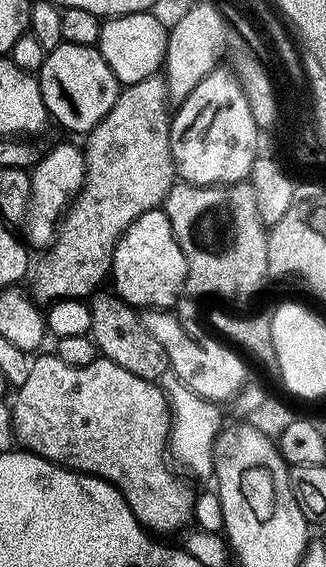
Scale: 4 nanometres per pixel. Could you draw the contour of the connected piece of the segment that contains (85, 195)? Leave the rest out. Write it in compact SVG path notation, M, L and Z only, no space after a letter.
M157 74L142 82L121 87L120 97L114 102L110 114L106 114L102 122L98 122L94 131L87 133L88 145L83 145L82 148L86 166L84 188L72 201L72 206L62 221L62 227L47 253L48 269L44 272L44 280L48 283L48 292L52 298L78 300L91 297L103 285L100 283L109 279L112 259L124 231L142 214L157 211L168 197L173 184L177 183L178 175L171 158L168 136L168 107L168 88L164 84L163 75Z

